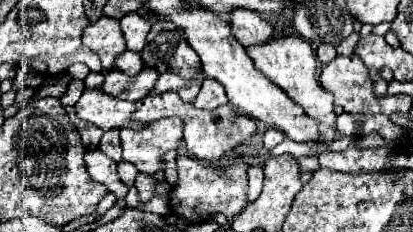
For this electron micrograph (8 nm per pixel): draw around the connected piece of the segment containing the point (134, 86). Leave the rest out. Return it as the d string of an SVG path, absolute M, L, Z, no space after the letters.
M150 66L142 68L134 76L128 76L120 70L110 70L110 72L106 72L106 80L104 80L102 88L110 96L136 102L152 92L152 86L156 86L158 76L160 76L158 70L150 68Z

